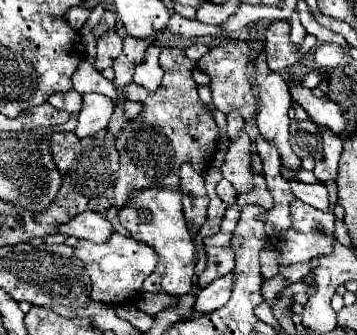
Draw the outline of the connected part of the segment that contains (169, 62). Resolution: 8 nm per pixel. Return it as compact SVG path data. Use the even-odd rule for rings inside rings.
M164 47L160 53L160 65L164 69L162 85L156 91L146 91L136 87L134 83L126 87L126 91L116 91L114 83L104 79L90 61L82 59L72 83L74 89L82 95L86 93L102 93L108 97L126 95L126 99L142 103L140 115L130 121L122 133L116 137L116 147L118 147L118 157L120 157L120 169L118 169L118 179L116 179L116 203L118 207L124 207L128 201L130 193L134 189L144 189L144 187L178 187L178 171L184 161L190 161L196 171L208 169L208 163L212 163L216 143L218 143L218 127L212 115L204 109L196 83L192 79L192 71L198 67L196 61L188 59L182 49L176 47Z

